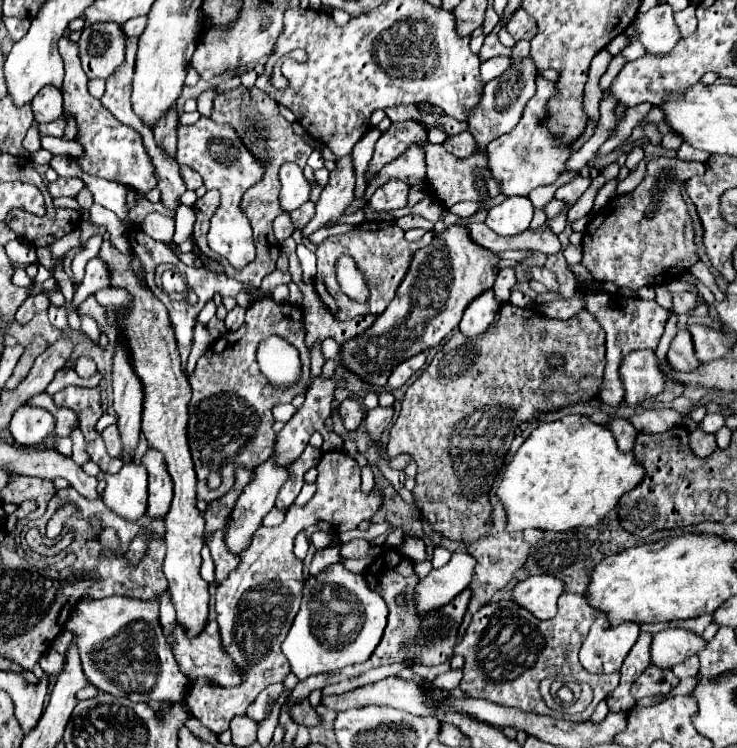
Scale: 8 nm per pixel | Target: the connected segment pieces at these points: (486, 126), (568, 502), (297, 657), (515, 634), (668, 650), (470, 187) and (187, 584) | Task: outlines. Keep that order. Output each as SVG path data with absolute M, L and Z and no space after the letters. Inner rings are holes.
M518 41L514 47L512 47L512 55L510 55L510 67L496 79L488 81L486 83L486 89L484 89L484 95L482 95L482 101L480 105L476 107L476 111L470 113L470 133L474 135L474 139L478 139L478 151L486 151L486 145L512 131L516 127L516 123L520 121L522 117L522 111L526 107L526 103L530 101L530 97L534 95L536 91L536 67L534 67L534 61L530 57L530 43L528 41Z
M566 415L558 421L536 427L530 437L516 451L512 461L506 465L502 483L496 489L498 501L506 511L506 531L542 529L542 531L568 531L572 527L592 527L606 517L618 505L618 499L634 489L642 481L642 467L634 463L632 453L620 453L610 431L602 425L592 423L582 415Z
M336 563L336 565L328 567L326 571L322 571L322 575L310 577L310 579L306 581L300 611L298 611L294 623L292 623L292 629L290 629L288 637L286 637L286 641L282 643L282 651L284 651L284 655L286 655L286 659L288 659L290 667L292 667L292 671L296 673L296 677L298 677L300 681L306 679L306 677L310 677L310 675L336 671L336 669L342 669L342 667L346 667L346 665L364 663L364 661L374 653L374 647L378 647L378 643L380 643L380 639L382 639L382 631L384 631L384 627L386 627L386 617L388 617L388 607L386 607L384 599L368 587L364 575L354 575L354 573L350 573L348 569L344 569L342 563ZM326 583L332 583L332 585L342 587L342 589L348 589L348 593L358 599L358 603L360 603L360 613L362 613L362 617L364 617L360 631L358 631L358 627L354 627L354 631L342 633L346 639L342 639L342 635L340 635L340 641L342 641L340 645L322 645L320 639L318 639L318 635L314 635L314 627L310 627L310 615L312 615L312 613L310 613L308 603L310 603L310 599L312 599L314 589L316 589L318 585L326 585Z
M562 593L560 595L560 615L548 621L534 619L526 609L516 603L492 603L484 605L470 621L462 641L454 647L456 655L466 657L464 677L460 689L468 697L480 697L494 701L498 705L518 707L522 711L548 715L548 707L540 695L540 681L546 677L556 677L560 673L572 673L578 681L590 683L594 691L594 701L590 707L576 715L562 715L568 721L588 721L596 705L608 697L608 693L618 685L620 673L612 675L590 675L578 661L578 649L586 639L588 629L594 623L596 611L588 605L584 595Z
M664 629L654 635L650 645L650 663L660 669L672 669L690 655L696 655L706 641L684 629Z
M424 143L424 151L426 151L426 165L428 165L426 183L432 189L432 195L440 205L452 207L454 203L460 203L460 201L480 201L478 187L474 187L478 175L480 175L480 179L486 181L486 195L488 197L500 195L500 187L490 173L486 153L476 153L470 159L454 159L442 145L426 145L426 143Z
M108 239L102 243L98 251L98 259L106 263L110 273L108 287L126 289L132 301L124 307L114 309L114 327L126 339L130 363L134 367L136 377L142 383L144 401L142 401L142 433L148 439L148 445L164 455L166 469L174 481L174 499L170 511L166 513L166 559L164 559L164 575L168 579L168 591L172 595L172 603L176 607L178 623L184 625L188 635L196 635L202 631L202 625L208 619L208 583L200 577L200 549L204 547L202 539L202 513L196 509L196 473L194 461L188 445L188 403L190 403L190 385L182 371L178 347L174 343L174 331L170 327L170 319L166 315L166 307L154 293L146 287L146 283L136 275L130 265L130 257L120 253Z

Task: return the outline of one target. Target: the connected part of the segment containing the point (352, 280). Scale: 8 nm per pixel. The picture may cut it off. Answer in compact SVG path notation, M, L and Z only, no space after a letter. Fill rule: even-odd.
M342 257L338 259L338 281L340 281L340 287L346 295L350 295L350 299L366 299L366 295L370 293L368 287L366 287L366 281L362 279L362 273L354 267L354 259L350 257Z

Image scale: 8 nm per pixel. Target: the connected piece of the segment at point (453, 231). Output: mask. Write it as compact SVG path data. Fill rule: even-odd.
M452 225L414 255L410 271L386 311L378 315L364 333L342 343L340 365L358 375L362 381L382 389L394 367L430 347L440 345L442 339L458 327L464 309L492 287L498 273L498 261L496 253L482 251L482 247L470 243L466 227Z

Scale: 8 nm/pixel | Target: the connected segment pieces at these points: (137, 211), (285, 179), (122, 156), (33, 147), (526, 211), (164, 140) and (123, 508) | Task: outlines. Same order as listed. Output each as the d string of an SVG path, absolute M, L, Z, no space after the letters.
M142 196L135 207L129 211L129 218L139 225L146 215L152 212L159 212L171 218L175 217L175 211L166 209L160 202L154 204Z
M286 163L280 169L280 207L284 213L292 213L310 197L310 183L304 179L302 169L294 163Z
M64 35L58 41L58 51L60 51L64 69L66 69L64 109L76 115L76 119L78 119L78 137L76 139L86 149L86 155L82 159L78 159L78 165L90 175L128 185L128 187L136 189L138 193L146 193L152 187L156 187L155 169L148 157L142 137L134 129L118 123L118 119L114 119L114 115L110 111L106 111L106 107L88 93L88 87L86 87L88 77L80 65L78 43L70 41L68 35Z
M32 125L32 127L30 127L30 131L26 133L24 147L26 147L26 151L30 151L30 153L34 153L34 151L42 149L42 147L40 147L40 135L38 135L38 127L36 127L36 125Z
M510 197L502 205L492 207L484 223L494 233L502 237L512 237L528 229L532 215L534 215L534 207L528 197Z
M170 107L166 111L166 115L162 115L162 119L158 119L158 123L154 127L154 137L156 137L156 143L164 151L174 155L176 139L178 139L178 113L176 113L176 107Z
M126 463L116 474L100 472L97 479L105 479L104 503L122 519L138 521L146 513L148 499L148 471L144 465Z

